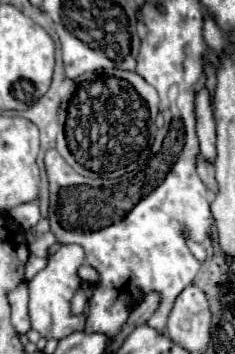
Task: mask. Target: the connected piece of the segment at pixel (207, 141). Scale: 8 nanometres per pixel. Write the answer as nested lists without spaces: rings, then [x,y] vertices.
[[[206,88],[196,96],[196,130],[200,138],[200,154],[206,162],[212,164],[216,160],[216,124]]]

